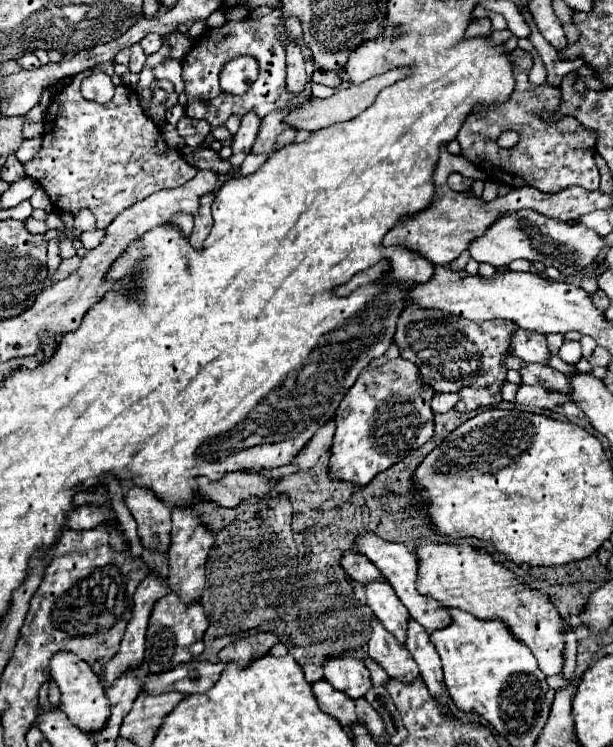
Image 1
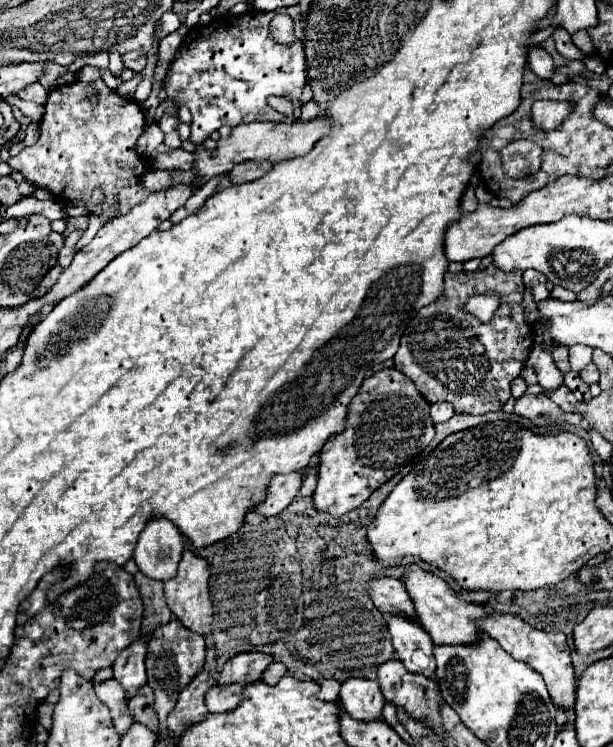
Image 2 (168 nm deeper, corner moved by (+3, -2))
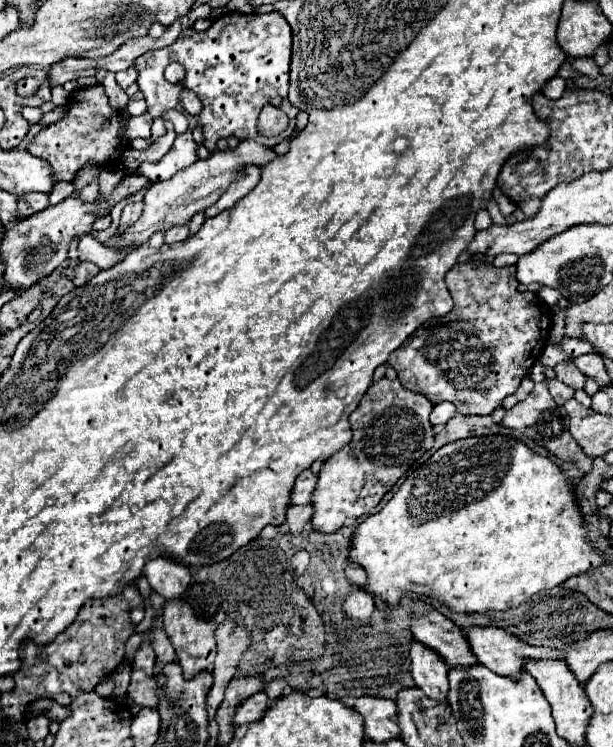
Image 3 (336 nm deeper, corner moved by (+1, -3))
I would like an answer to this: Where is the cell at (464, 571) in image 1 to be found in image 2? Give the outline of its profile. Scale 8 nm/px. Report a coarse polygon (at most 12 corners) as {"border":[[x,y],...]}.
{"border":[[489,607],[481,629],[545,679],[551,701],[575,707],[567,637]]}

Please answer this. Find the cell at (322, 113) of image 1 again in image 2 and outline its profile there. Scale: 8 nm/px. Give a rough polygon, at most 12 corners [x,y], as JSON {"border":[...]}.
{"border":[[325,119],[247,123],[213,151],[195,149],[191,187],[237,163],[279,163],[309,153]]}

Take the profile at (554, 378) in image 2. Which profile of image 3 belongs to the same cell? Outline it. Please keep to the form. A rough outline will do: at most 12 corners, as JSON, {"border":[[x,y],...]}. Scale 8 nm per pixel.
{"border":[[547,378],[549,394],[557,404],[573,398],[575,390],[559,378]]}

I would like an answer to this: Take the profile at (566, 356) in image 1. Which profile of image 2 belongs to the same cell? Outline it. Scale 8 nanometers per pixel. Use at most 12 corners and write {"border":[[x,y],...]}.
{"border":[[587,345],[569,347],[573,371],[591,363],[593,349]]}

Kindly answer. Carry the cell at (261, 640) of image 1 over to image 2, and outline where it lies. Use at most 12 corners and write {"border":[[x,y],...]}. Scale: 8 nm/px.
{"border":[[239,653],[219,673],[221,687],[255,683],[273,657]]}

